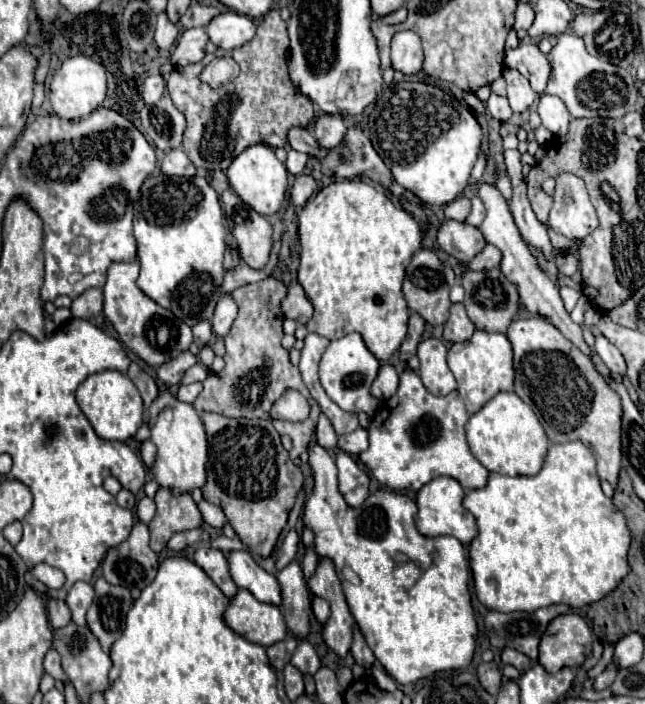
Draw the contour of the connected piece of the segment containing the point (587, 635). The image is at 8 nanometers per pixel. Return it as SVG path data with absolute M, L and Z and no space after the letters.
M562 614L558 618L554 618L550 622L550 626L546 628L546 632L542 634L540 640L540 664L548 670L548 672L556 672L564 666L574 668L574 666L582 666L584 660L592 654L592 630L586 624L586 620L578 614Z

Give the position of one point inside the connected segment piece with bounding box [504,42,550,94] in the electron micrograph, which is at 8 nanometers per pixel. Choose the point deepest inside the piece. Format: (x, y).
(527, 59)

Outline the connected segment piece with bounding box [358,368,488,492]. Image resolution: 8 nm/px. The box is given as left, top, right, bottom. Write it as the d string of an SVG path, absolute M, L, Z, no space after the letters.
M406 368L400 374L398 392L382 404L370 422L370 446L358 458L374 474L374 478L390 490L418 492L424 484L438 476L456 478L466 490L484 488L488 470L470 454L464 436L468 412L457 391L448 396L432 396L418 374Z

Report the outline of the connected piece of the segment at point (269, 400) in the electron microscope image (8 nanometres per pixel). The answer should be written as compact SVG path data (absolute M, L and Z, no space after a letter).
M266 278L262 282L240 286L232 292L232 298L238 306L238 318L234 320L226 342L226 366L218 374L208 374L204 380L204 390L196 398L194 406L198 410L218 412L228 418L270 418L272 404L286 392L286 390L298 390L308 402L310 402L310 416L302 422L288 422L288 420L276 420L276 430L284 436L290 436L292 450L290 456L300 456L308 442L314 436L316 420L320 416L318 404L312 400L308 388L304 386L300 378L298 366L290 362L288 350L282 348L280 340L284 336L282 324L284 324L284 312L282 312L282 300L288 294L288 286L280 278Z

